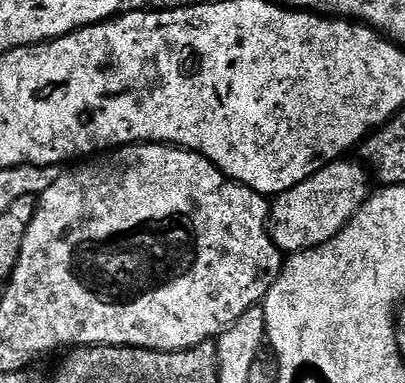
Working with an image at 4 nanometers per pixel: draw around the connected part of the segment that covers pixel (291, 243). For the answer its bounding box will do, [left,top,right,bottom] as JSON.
[270,160,368,251]

